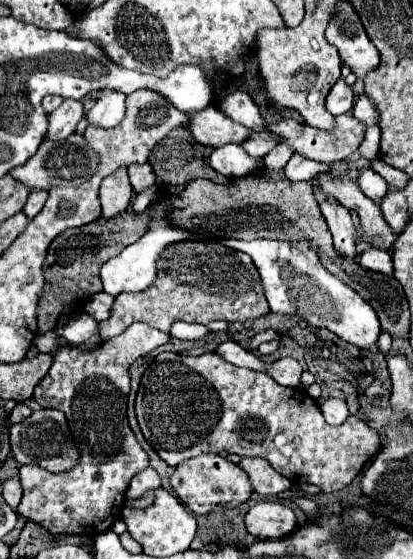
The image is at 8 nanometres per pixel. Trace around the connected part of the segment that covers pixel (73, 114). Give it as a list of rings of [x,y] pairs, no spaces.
[[[63,100],[63,104],[49,114],[49,132],[47,138],[63,140],[75,132],[77,124],[83,120],[81,100]]]

